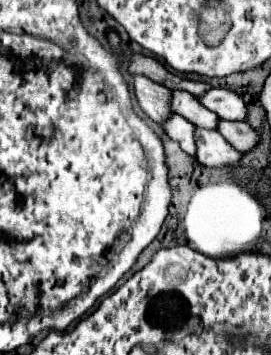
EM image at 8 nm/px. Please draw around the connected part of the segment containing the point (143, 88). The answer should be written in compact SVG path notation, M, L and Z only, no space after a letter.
M134 75L132 79L134 85L134 93L138 99L140 109L156 123L166 121L168 117L172 117L172 109L170 109L170 95L172 91L164 85L158 85L154 81L150 81L144 75Z

